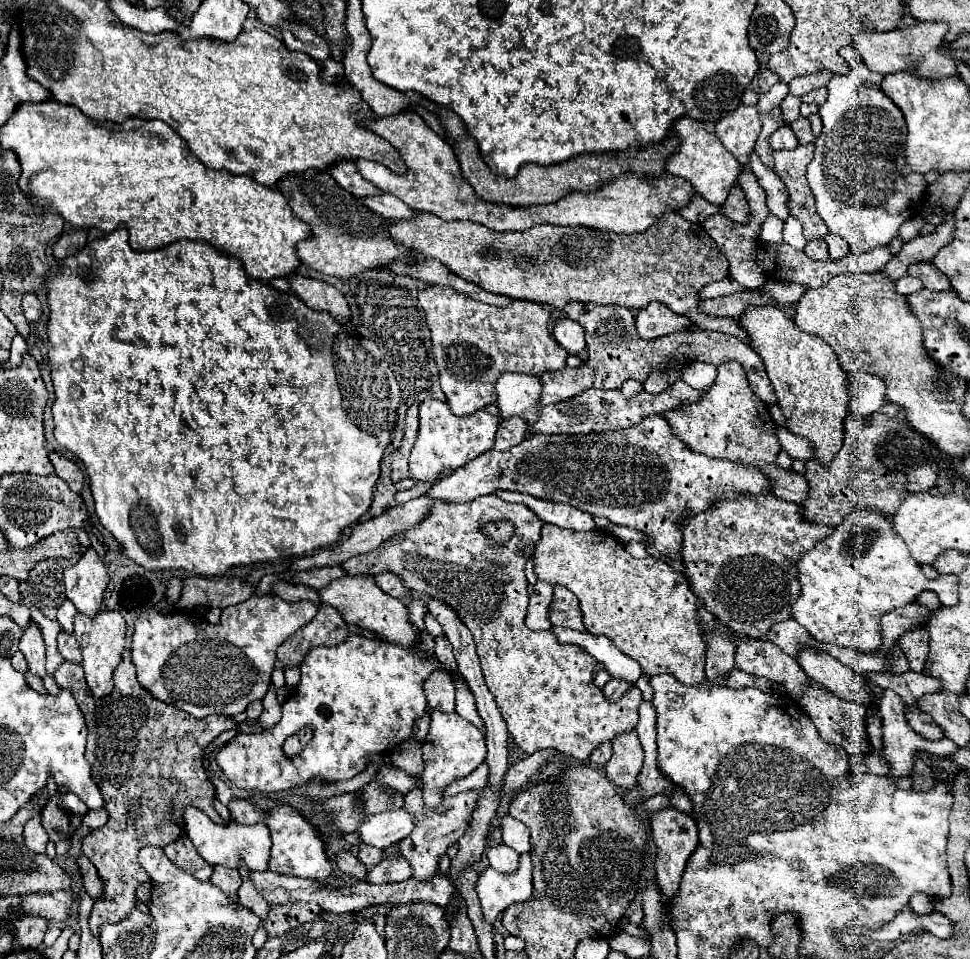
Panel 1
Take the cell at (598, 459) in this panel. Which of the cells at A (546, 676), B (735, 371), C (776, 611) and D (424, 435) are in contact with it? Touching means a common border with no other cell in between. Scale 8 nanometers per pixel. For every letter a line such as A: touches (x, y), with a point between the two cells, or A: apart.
A: touches (417, 523)
B: touches (716, 456)
C: touches (712, 508)
D: touches (462, 466)

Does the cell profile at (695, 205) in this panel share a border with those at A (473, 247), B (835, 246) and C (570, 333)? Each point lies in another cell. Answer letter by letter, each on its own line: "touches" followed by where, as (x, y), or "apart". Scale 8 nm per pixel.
A: touches (688, 220)
B: apart
C: apart

